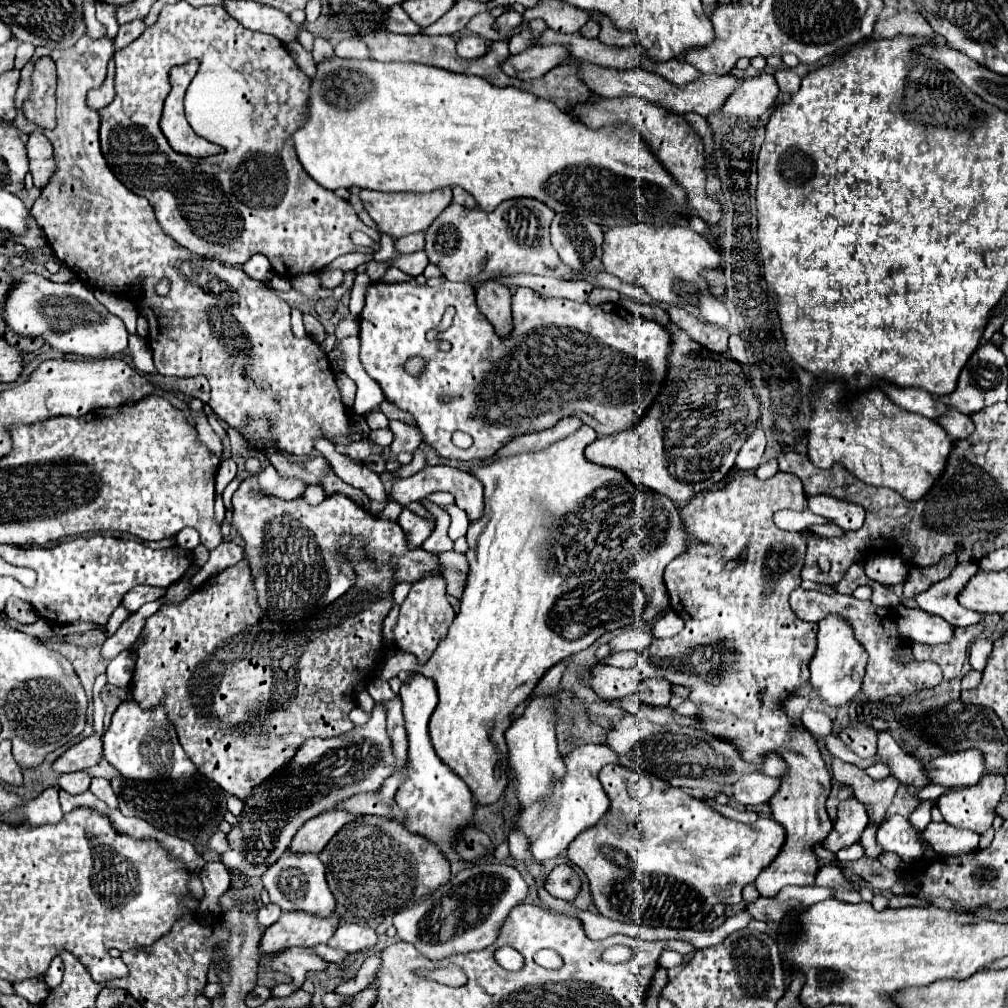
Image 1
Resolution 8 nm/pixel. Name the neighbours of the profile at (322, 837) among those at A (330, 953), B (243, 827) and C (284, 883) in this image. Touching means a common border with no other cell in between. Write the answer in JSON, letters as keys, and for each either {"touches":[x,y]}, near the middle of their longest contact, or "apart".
{"A":"apart","B":{"touches":[308,820]},"C":{"touches":[304,851]}}

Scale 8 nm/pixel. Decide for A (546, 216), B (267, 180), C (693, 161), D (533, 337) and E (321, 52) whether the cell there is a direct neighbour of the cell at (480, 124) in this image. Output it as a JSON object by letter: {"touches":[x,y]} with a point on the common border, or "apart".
{"A":{"touches":[518,197]},"B":{"touches":[294,147]},"C":{"touches":[650,152]},"D":"apart","E":{"touches":[324,58]}}

